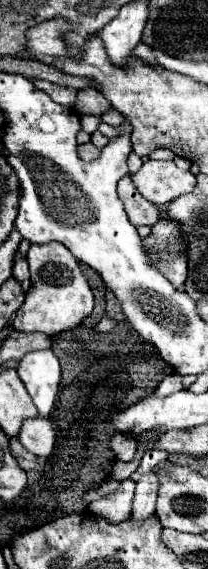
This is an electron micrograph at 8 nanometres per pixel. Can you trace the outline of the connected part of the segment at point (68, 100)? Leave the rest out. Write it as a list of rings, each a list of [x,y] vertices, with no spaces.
[[[33,80],[33,84],[47,92],[57,104],[63,104],[63,106],[69,106],[73,108],[75,106],[75,98],[77,98],[77,90],[69,88],[69,86],[59,86],[59,84],[53,84],[53,82],[47,82],[47,80]]]

